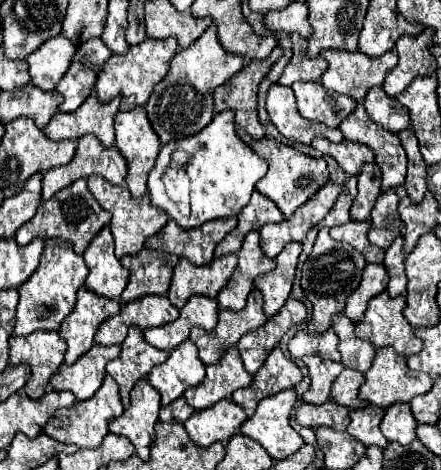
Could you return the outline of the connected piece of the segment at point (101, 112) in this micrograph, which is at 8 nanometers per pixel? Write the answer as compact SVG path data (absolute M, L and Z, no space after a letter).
M91 94L75 112L57 112L43 130L51 140L79 140L83 134L95 134L105 146L115 146L113 118L119 110L119 96L101 102Z

